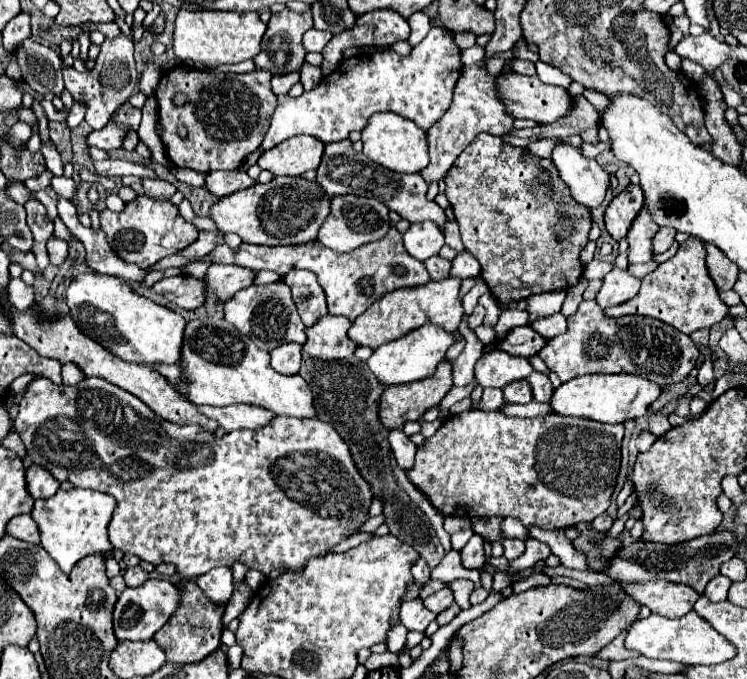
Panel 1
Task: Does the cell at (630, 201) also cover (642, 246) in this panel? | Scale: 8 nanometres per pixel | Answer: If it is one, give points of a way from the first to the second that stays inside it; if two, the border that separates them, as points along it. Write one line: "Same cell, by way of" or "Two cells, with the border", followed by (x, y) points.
Two cells, with the border (626, 238), (634, 219), (643, 209), (643, 206), (645, 206)

